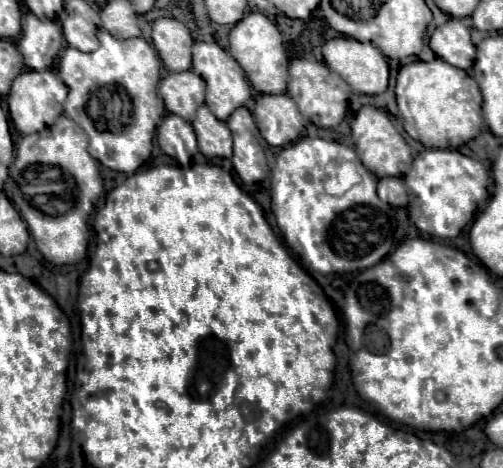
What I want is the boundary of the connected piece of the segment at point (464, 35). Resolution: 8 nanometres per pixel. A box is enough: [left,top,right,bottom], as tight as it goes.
[431,18,475,70]

